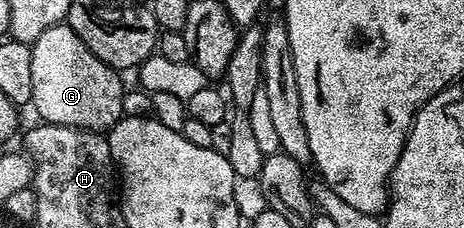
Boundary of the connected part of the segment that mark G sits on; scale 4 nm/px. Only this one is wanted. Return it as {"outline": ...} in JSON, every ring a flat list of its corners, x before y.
{"outline":[[65,22,44,29,31,46,32,97,30,103,38,110,38,119,43,123,55,123,65,127,82,127,86,131,105,132,123,118,123,76,96,57,76,37]]}

